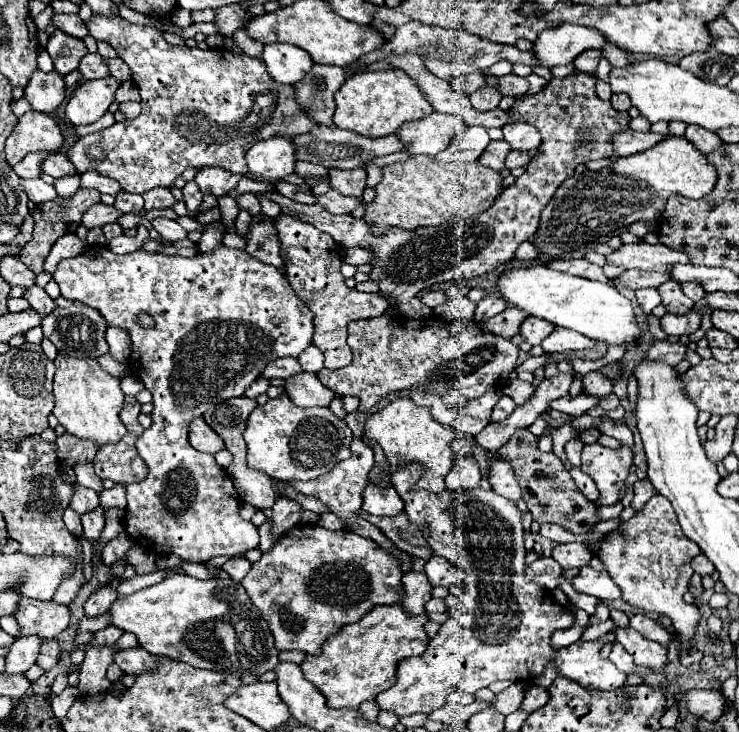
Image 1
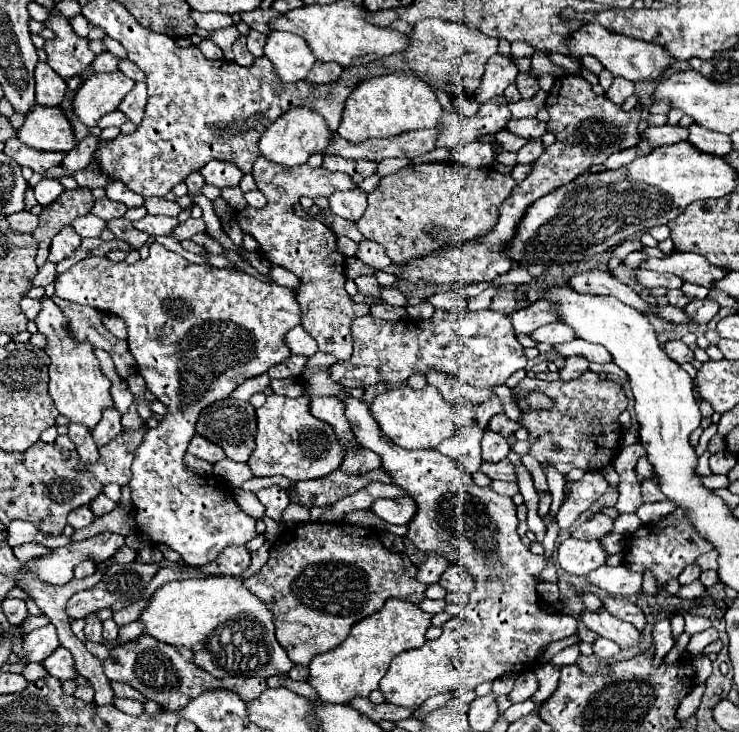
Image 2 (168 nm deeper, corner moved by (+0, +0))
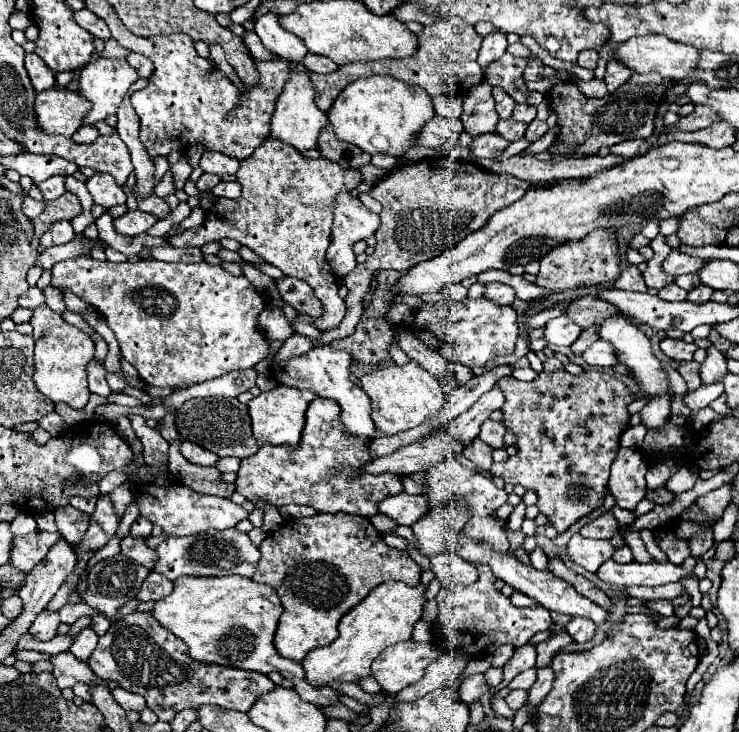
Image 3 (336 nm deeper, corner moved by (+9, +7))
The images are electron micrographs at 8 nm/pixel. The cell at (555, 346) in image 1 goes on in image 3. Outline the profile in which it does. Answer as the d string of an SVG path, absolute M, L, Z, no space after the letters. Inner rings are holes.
M602 340L594 342L594 344L582 354L582 358L584 358L588 364L592 364L592 366L602 366L602 368L614 368L616 364L620 364L620 360L616 358L616 352L614 352L612 344L602 342Z

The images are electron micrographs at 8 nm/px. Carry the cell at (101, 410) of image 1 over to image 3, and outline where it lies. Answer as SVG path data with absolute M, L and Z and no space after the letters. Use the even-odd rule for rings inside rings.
M46 304L38 306L30 318L30 324L34 326L34 340L36 340L36 350L34 350L34 384L36 388L48 396L54 404L66 402L72 408L84 408L90 398L88 390L88 374L86 366L94 358L94 342L92 338L78 330L76 326L70 326L62 320L60 314L52 312Z

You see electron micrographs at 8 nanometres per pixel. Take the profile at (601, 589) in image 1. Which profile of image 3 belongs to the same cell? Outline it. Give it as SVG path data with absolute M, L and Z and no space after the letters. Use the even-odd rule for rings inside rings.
M612 558L600 566L596 572L602 582L610 582L616 586L662 586L670 582L678 582L686 576L694 576L694 572L684 570L682 566L670 564L668 560L656 562L650 560L646 564L642 562L630 562L630 564L618 564Z

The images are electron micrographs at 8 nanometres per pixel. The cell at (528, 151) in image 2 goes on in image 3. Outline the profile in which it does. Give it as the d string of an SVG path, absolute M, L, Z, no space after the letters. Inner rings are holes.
M534 120L534 122L528 126L528 130L526 130L526 138L528 138L530 142L534 142L534 140L538 140L546 130L548 130L548 124L546 124L546 122Z

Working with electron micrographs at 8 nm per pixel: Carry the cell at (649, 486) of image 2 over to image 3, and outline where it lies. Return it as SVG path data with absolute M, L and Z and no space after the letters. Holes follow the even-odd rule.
M656 488L656 490L648 492L648 494L646 494L646 498L648 498L648 500L652 500L652 502L656 502L656 504L670 504L670 502L674 500L674 494L672 494L672 492L668 492L666 488Z

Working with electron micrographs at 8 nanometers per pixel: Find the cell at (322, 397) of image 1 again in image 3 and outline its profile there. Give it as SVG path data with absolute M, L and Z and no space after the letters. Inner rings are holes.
M318 398L306 410L306 426L302 430L302 440L300 440L298 448L290 448L288 444L286 446L264 444L254 456L242 460L234 486L236 486L236 492L242 494L250 502L264 500L274 506L306 504L306 506L312 506L316 512L346 512L346 514L360 514L360 516L372 518L374 514L378 514L378 502L382 502L388 496L400 494L404 488L402 488L400 476L396 476L396 474L384 472L384 474L374 476L374 474L362 470L366 464L370 464L374 460L370 444L372 444L372 438L352 436L344 428L344 424L340 420L340 406L334 404L334 400ZM340 468L350 468L354 472L354 476L352 478L344 476L340 472Z

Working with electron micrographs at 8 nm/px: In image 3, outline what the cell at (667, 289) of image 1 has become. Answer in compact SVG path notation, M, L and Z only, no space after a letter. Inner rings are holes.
M668 284L660 290L658 294L662 300L668 300L668 302L680 302L680 300L686 300L686 290L678 288L676 284Z

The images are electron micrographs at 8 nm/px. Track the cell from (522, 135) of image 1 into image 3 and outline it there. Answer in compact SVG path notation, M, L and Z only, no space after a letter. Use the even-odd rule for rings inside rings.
M516 104L512 118L530 124L530 122L536 118L536 108L534 108L534 106L528 106L528 104Z

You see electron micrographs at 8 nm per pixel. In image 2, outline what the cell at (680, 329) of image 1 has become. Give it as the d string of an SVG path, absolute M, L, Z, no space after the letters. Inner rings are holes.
M709 299L689 301L689 305L683 311L691 319L693 325L705 325L705 323L709 323L717 315L719 303L717 301L709 301Z

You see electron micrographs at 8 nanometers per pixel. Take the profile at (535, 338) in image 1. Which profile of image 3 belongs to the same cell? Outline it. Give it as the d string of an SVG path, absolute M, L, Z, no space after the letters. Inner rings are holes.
M560 316L560 318L554 318L546 324L544 338L548 340L548 344L570 348L574 344L574 340L580 336L580 332L582 332L582 328L572 318Z

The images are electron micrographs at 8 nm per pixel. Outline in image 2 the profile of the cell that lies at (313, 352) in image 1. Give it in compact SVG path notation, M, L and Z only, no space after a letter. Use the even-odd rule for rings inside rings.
M293 327L293 329L287 333L287 345L291 347L291 353L295 353L295 355L311 357L311 355L317 353L317 343L315 343L315 339L309 337L303 327Z

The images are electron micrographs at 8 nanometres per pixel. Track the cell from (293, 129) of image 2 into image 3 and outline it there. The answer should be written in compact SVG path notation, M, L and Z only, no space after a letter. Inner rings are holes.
M292 62L292 66L294 68L290 70L290 80L284 84L284 90L276 102L276 110L270 122L270 136L294 146L296 150L308 150L308 148L316 148L318 132L328 124L328 118L322 110L318 110L314 102L316 92L312 88L308 68L302 62Z

